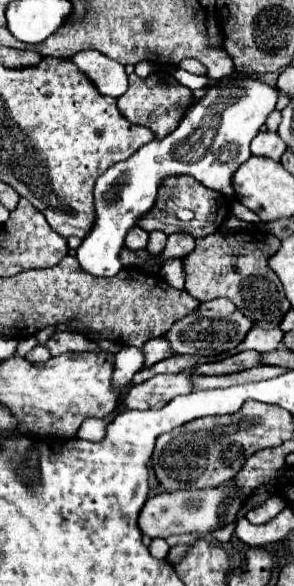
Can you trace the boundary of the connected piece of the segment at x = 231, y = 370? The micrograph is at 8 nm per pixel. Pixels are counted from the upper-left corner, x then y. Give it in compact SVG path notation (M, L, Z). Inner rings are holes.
M247 350L247 352L239 352L235 356L229 356L225 360L219 362L209 362L209 364L201 364L195 366L193 372L195 374L203 374L203 376L215 376L215 374L235 374L235 372L243 372L249 368L255 368L263 364L261 362L261 354L255 350Z

